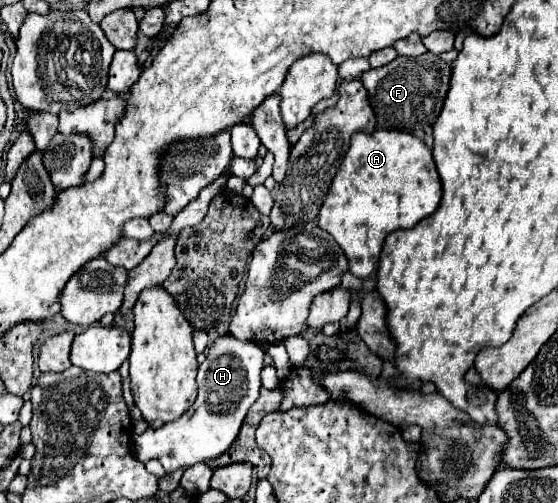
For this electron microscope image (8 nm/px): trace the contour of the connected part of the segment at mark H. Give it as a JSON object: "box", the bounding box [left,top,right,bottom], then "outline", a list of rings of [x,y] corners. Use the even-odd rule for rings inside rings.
{"box":[132,337,264,473],"outline":[[[218,337],[208,349],[206,361],[198,367],[198,397],[194,405],[176,421],[164,423],[158,429],[146,429],[142,435],[132,439],[132,453],[144,463],[158,459],[166,473],[188,469],[196,463],[210,461],[234,443],[248,409],[260,395],[260,371],[264,351],[254,341],[238,341],[236,337]]]}

